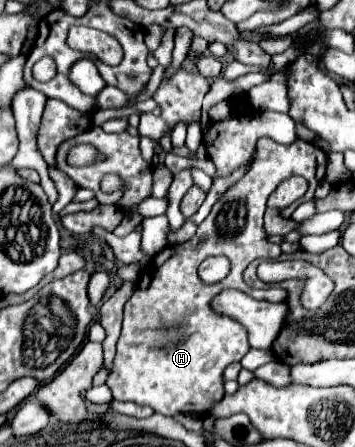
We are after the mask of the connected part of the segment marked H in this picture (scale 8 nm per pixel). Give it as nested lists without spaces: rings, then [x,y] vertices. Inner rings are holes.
[[[261,138],[257,142],[257,156],[249,172],[225,192],[221,202],[213,206],[205,222],[197,226],[197,234],[175,248],[167,246],[149,262],[137,280],[131,300],[125,304],[115,368],[107,378],[107,386],[113,390],[115,400],[147,404],[163,416],[205,416],[205,412],[223,398],[223,370],[233,362],[241,362],[251,346],[243,324],[213,312],[211,300],[227,288],[247,292],[257,300],[283,302],[287,298],[287,292],[281,288],[253,290],[245,286],[243,270],[257,258],[277,258],[281,254],[281,246],[267,240],[263,227],[269,194],[289,176],[307,176],[309,190],[299,201],[281,211],[282,216],[290,218],[297,206],[314,198],[315,188],[325,178],[325,168],[327,154],[309,142],[295,142],[289,146],[277,144],[271,138]],[[207,254],[223,254],[231,260],[231,272],[223,282],[203,284],[197,276],[197,268]],[[157,258],[168,259],[163,265],[155,266]],[[131,384],[147,386],[147,390],[141,388],[137,392]]]

